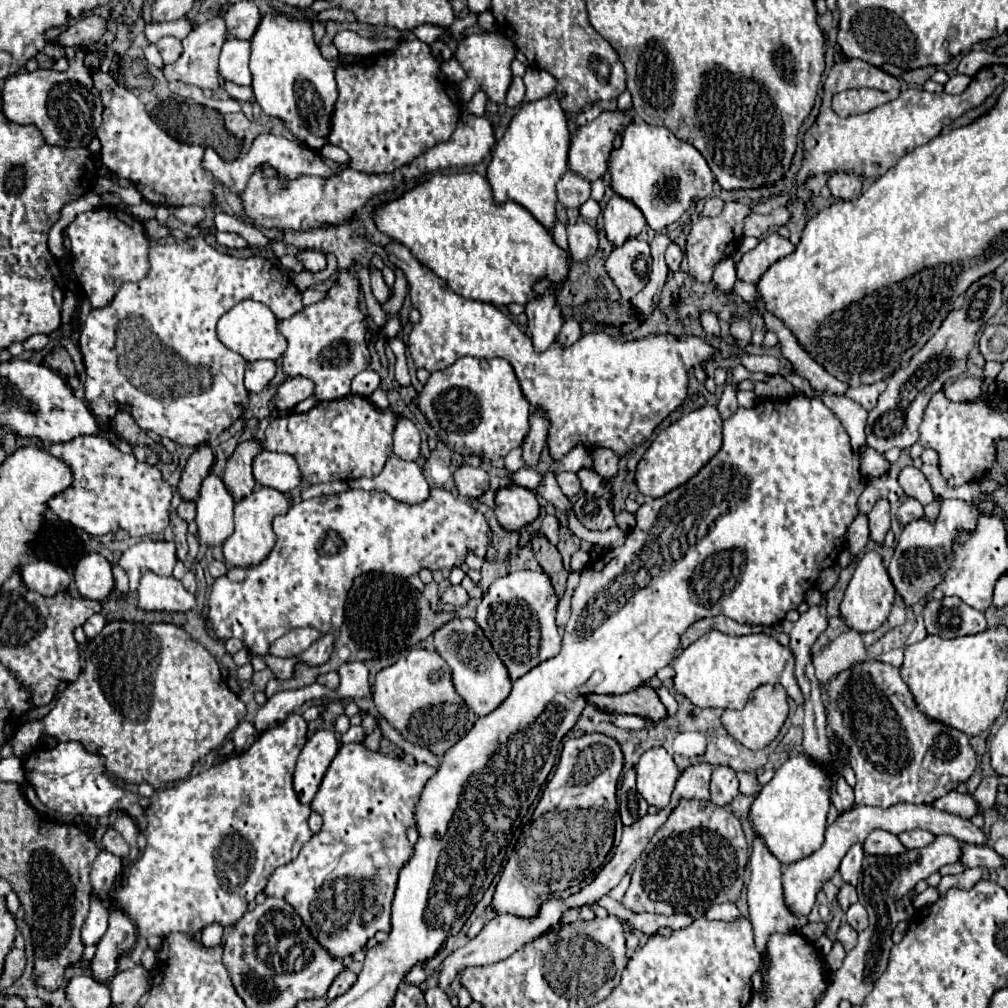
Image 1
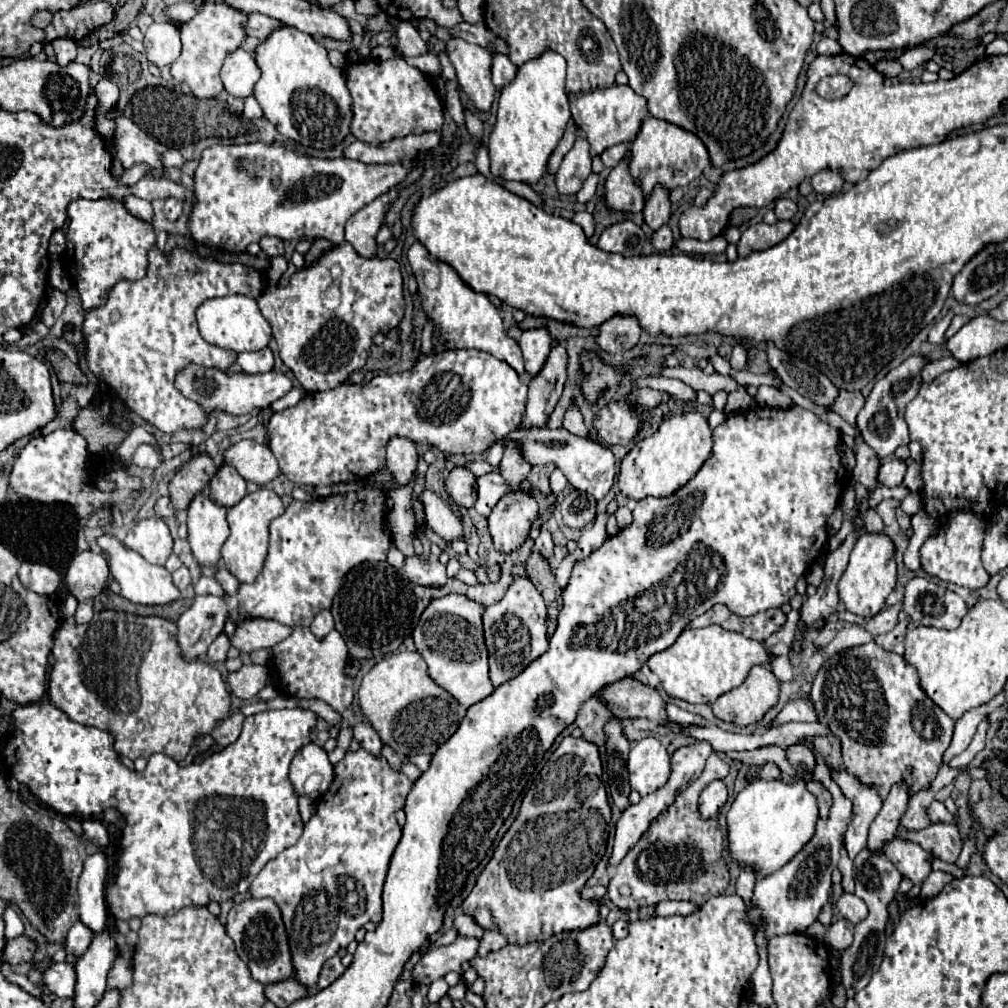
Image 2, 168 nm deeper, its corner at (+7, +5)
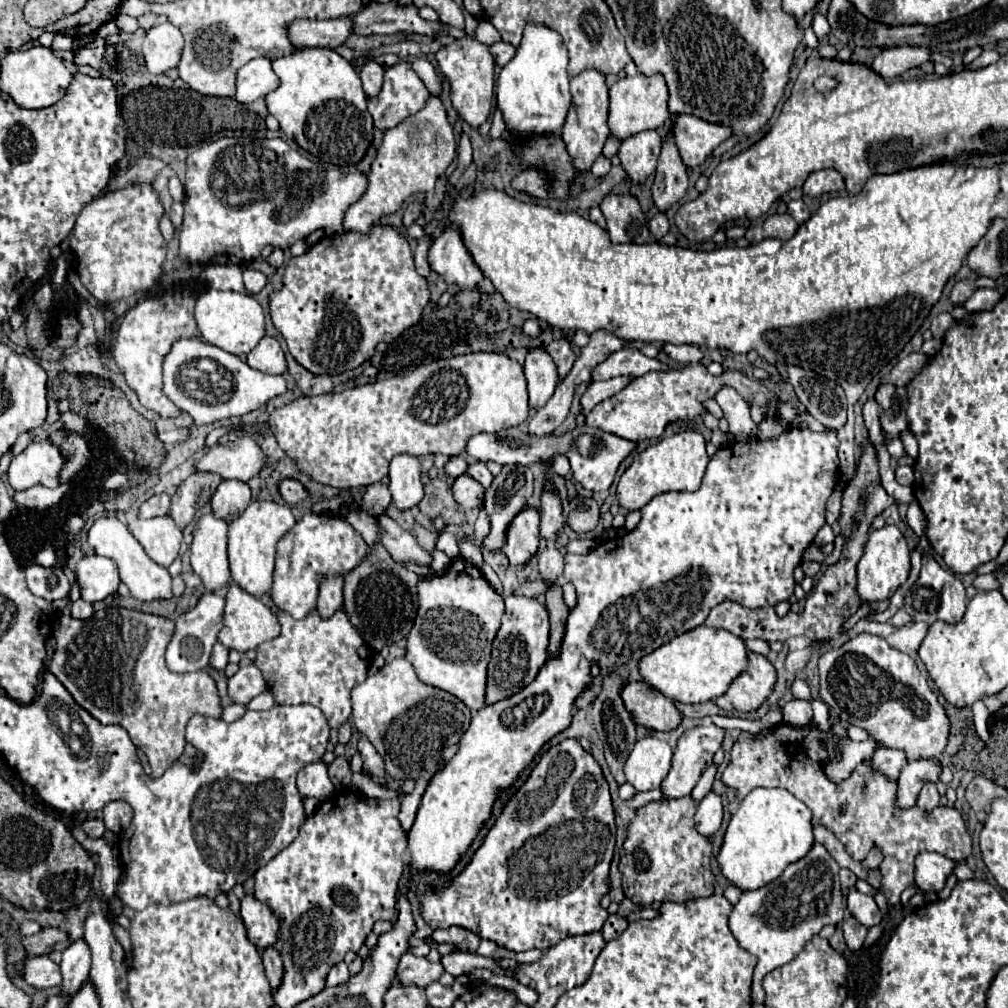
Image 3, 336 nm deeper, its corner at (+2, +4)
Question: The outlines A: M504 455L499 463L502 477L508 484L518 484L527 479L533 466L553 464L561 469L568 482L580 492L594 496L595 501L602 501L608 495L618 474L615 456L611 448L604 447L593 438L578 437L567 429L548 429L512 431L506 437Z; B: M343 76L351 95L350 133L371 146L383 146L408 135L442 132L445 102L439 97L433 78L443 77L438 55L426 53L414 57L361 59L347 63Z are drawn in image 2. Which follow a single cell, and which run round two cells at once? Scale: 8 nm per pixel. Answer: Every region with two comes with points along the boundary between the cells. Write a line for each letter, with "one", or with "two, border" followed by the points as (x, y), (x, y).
A: two, border (505, 442), (513, 439), (518, 444), (523, 456), (532, 466)
B: two, border (403, 56), (409, 64), (416, 66), (432, 78)

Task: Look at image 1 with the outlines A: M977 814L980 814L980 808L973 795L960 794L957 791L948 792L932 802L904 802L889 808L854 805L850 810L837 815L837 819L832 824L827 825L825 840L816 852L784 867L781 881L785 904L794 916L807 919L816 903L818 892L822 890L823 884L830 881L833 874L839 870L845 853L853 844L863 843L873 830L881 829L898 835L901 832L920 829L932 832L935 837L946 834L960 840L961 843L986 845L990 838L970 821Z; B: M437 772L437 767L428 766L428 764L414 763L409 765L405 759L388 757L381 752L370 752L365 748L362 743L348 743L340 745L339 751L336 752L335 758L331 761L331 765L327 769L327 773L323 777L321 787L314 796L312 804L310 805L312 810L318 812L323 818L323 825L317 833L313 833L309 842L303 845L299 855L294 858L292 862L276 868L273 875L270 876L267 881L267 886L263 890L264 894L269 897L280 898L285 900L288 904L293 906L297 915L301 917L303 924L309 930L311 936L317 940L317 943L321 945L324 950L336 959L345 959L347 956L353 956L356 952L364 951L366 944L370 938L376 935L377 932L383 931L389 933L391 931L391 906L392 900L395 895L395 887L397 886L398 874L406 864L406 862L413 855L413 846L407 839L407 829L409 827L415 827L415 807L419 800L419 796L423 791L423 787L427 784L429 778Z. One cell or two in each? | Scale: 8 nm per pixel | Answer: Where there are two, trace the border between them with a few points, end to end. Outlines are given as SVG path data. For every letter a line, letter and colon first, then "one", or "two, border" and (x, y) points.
A: two, border (930, 803), (942, 811), (948, 811), (969, 819)
B: one

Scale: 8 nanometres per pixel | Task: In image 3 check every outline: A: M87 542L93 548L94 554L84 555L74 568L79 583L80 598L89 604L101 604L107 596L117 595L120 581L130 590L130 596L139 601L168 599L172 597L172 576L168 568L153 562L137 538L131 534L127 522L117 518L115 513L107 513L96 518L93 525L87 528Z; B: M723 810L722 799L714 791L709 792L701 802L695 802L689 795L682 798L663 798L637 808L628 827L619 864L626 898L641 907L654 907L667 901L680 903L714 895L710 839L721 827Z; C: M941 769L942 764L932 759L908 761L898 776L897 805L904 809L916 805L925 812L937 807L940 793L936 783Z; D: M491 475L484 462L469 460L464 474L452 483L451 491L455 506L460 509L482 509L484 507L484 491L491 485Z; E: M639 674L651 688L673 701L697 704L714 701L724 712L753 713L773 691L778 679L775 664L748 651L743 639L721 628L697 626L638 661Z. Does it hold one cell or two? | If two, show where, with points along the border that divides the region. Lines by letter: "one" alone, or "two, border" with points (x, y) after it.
A: two, border (95, 553), (108, 557), (114, 563), (120, 580)
B: two, border (698, 802), (693, 816), (694, 827), (709, 839)
C: two, border (935, 783), (932, 780), (928, 780), (922, 786), (918, 791), (916, 804)
D: two, border (464, 473), (475, 479), (485, 489)
E: two, border (748, 651), (746, 653), (746, 668), (730, 682), (727, 689), (714, 701)

